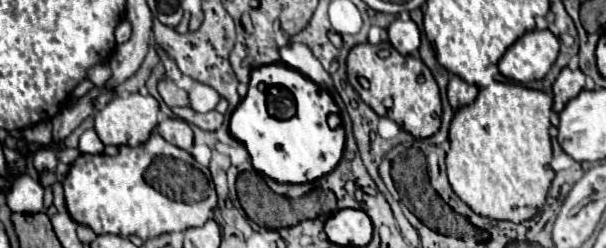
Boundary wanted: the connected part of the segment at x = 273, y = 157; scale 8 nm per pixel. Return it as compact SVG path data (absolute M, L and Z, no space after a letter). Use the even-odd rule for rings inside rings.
M252 70L248 94L232 112L232 118L238 120L234 120L234 126L230 124L230 134L246 146L252 158L252 166L258 172L274 178L276 182L304 184L326 176L340 162L344 150L344 130L342 128L332 130L328 126L328 114L338 114L338 106L334 104L332 96L318 84L314 84L310 78L294 70L290 74L296 76L292 80L304 80L304 100L300 102L300 106L296 102L294 110L276 108L276 112L270 114L268 92L272 88L278 88L278 84L270 82L268 88L266 86L260 88L260 70Z

